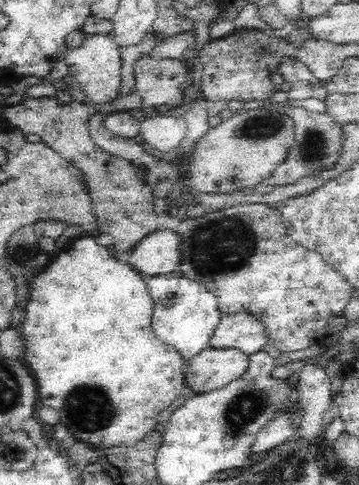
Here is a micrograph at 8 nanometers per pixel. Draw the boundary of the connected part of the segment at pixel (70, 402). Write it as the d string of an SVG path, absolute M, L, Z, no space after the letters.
M80 237L69 247L65 247L52 264L46 265L40 273L30 280L30 298L24 310L24 322L22 322L22 336L26 340L24 360L28 368L32 368L32 376L36 380L40 404L44 407L58 410L58 422L65 424L77 441L82 441L96 448L105 449L112 447L131 447L138 444L158 424L158 414L169 407L175 398L185 392L186 385L183 382L182 365L184 362L181 354L170 345L162 343L154 333L151 326L151 312L154 308L152 298L148 296L146 283L138 273L130 269L128 264L118 264L118 261L110 259L108 247L100 246L94 238Z

